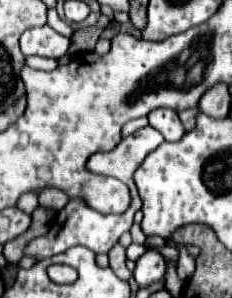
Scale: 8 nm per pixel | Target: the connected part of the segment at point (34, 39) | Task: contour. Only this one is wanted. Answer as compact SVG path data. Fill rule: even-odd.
M50 26L26 30L20 38L20 48L24 56L46 56L60 58L70 48L70 38L54 32Z

